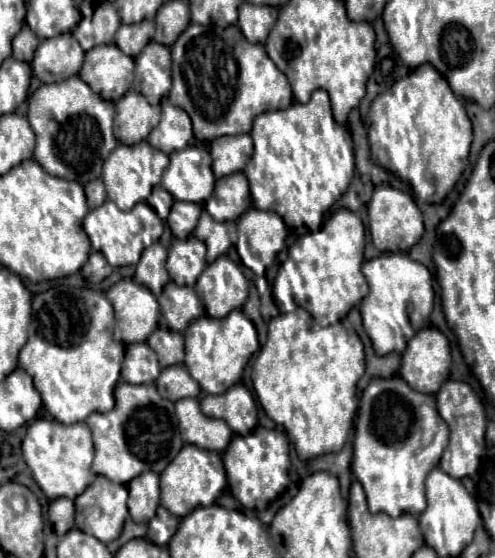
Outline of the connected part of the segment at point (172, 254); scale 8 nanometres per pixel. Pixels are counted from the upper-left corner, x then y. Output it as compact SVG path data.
M189 237L185 241L175 239L169 249L167 271L177 285L195 287L199 273L207 267L205 261L205 243L197 237Z

